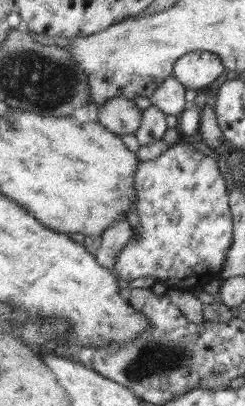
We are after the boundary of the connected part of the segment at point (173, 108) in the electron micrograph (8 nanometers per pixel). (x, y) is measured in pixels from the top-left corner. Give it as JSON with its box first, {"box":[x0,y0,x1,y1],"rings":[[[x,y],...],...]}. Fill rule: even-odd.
{"box":[149,77,185,115],"rings":[[[175,77],[164,78],[152,92],[149,101],[165,115],[178,115],[185,104],[185,87]]]}

